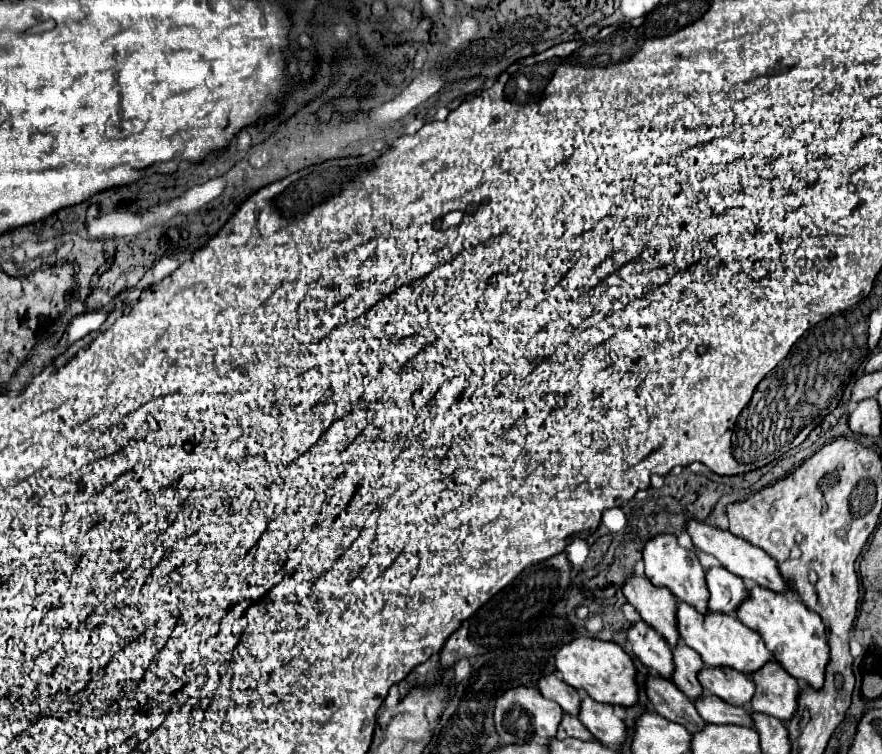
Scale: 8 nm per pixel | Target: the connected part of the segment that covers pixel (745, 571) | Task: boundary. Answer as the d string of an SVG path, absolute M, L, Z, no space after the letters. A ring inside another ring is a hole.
M695 520L695 524L689 524L687 530L689 530L691 538L693 538L695 548L715 556L723 568L727 568L731 574L743 578L747 584L757 584L757 586L769 588L769 590L779 592L779 594L789 594L791 592L791 586L781 576L781 572L777 568L777 562L767 552L763 552L761 548L733 536L731 532L723 532L723 530L715 528L715 526L707 526L705 522L697 522L697 520Z

